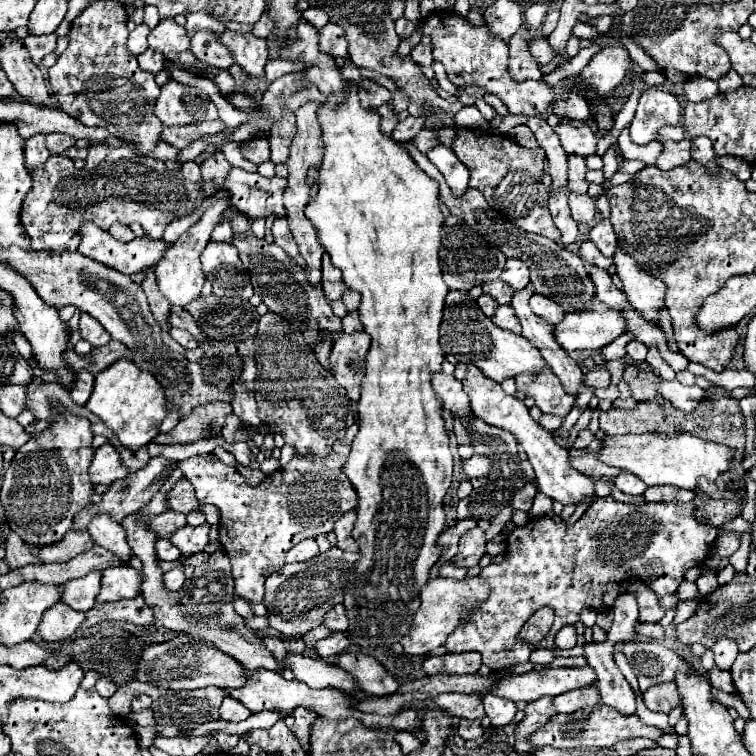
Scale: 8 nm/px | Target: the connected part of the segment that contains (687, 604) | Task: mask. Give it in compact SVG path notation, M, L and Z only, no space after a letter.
M682 601L678 607L676 607L676 617L674 617L674 623L678 625L678 623L682 623L682 621L686 621L688 617L692 617L692 611L696 611L696 603L698 601Z

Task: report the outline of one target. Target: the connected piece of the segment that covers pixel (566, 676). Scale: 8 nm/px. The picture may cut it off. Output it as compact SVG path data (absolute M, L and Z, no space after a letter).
M536 667L524 675L506 675L500 679L492 693L512 701L532 703L544 695L556 697L580 687L596 683L596 671L592 667L574 667L574 669L552 669Z

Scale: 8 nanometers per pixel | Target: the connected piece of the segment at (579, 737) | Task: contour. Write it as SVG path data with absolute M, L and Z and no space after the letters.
M594 705L590 709L582 709L574 715L562 715L560 719L550 719L544 729L538 729L532 737L530 743L536 747L552 745L558 749L574 749L574 747L612 747L618 741L626 741L632 737L648 737L652 741L658 741L662 737L662 729L644 725L638 715L622 715L616 709L610 709L608 705Z

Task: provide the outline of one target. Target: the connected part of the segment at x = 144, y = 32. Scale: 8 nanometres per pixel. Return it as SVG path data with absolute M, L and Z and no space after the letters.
M138 25L130 37L128 37L128 51L132 51L132 55L140 55L148 49L148 35L150 35L150 27L148 25Z

